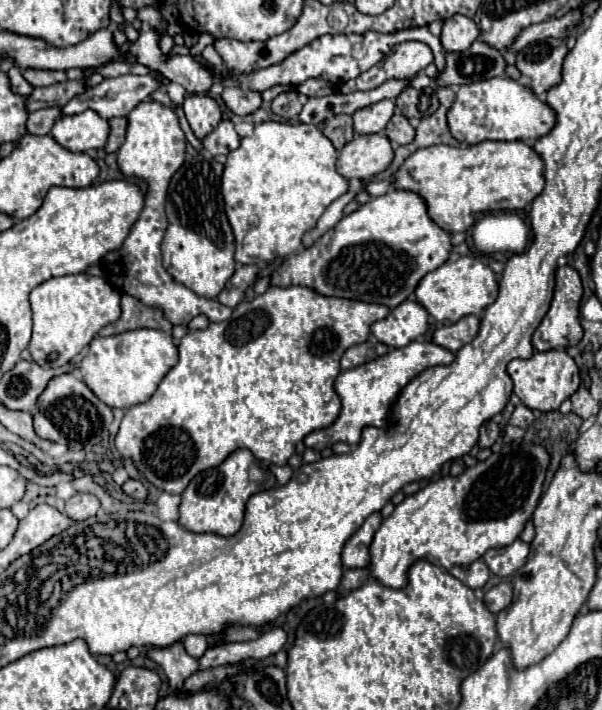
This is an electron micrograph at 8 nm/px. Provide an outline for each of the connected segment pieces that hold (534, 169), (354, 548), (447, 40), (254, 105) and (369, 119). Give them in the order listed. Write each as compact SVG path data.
M522 140L514 142L480 142L466 148L454 146L430 146L416 150L396 172L394 186L400 190L418 192L426 204L430 218L448 232L466 232L480 214L498 212L498 210L524 210L534 202L536 196L544 190L544 162L532 146Z
M376 512L372 516L366 518L366 522L350 536L350 540L346 542L344 550L342 550L342 564L344 568L366 568L370 562L368 550L372 544L372 538L376 534L376 530L382 524L382 516Z
M456 14L444 22L440 40L446 52L464 52L466 48L470 48L474 40L478 40L478 36L480 36L480 28L474 24L474 20Z
M226 84L222 92L222 100L238 116L248 116L262 104L261 93L246 90L244 86L238 86L238 84Z
M382 100L378 104L372 104L370 108L358 110L354 114L354 132L356 134L384 132L384 128L390 122L394 110L396 110L394 100Z

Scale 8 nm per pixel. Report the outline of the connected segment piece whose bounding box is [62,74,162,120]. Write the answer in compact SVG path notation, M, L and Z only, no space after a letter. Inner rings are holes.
M126 74L126 76L106 78L98 86L82 92L82 96L70 100L62 108L62 114L80 114L84 110L94 110L106 120L114 116L128 116L134 106L146 100L160 86L162 86L160 78L152 74L146 76Z

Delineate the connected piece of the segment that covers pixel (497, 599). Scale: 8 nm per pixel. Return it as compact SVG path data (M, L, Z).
M500 582L492 590L488 590L484 596L484 602L492 614L502 612L510 604L510 600L512 600L512 586L508 582Z

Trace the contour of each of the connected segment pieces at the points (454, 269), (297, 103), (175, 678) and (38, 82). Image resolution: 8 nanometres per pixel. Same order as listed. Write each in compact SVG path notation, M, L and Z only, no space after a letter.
M460 256L456 262L446 262L422 278L416 288L416 300L440 324L454 324L468 314L480 316L498 296L498 280L494 270L476 256Z
M284 92L272 100L272 112L286 120L296 120L306 102L308 102L308 96L300 92Z
M176 642L166 648L152 648L146 652L146 656L164 668L172 690L182 690L184 680L198 672L198 660L186 652L182 642Z
M28 68L28 70L24 70L24 78L32 86L52 86L56 82L64 82L66 80L66 72L64 70L36 70L36 68Z

